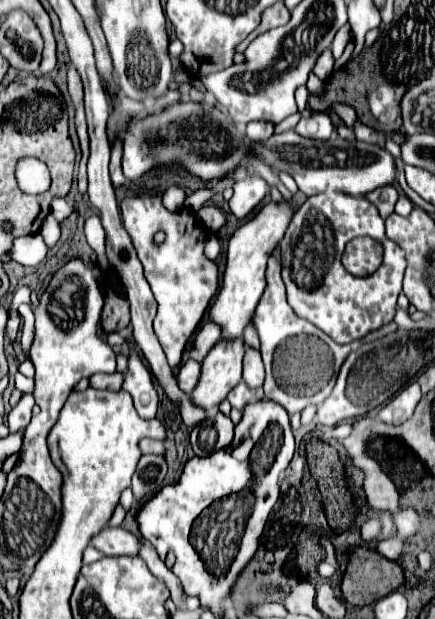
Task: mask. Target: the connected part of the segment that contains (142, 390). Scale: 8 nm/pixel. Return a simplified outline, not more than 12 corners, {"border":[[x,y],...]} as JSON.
{"border":[[131,329],[129,369],[123,389],[141,417],[157,415],[159,395],[153,375],[139,355]]}

